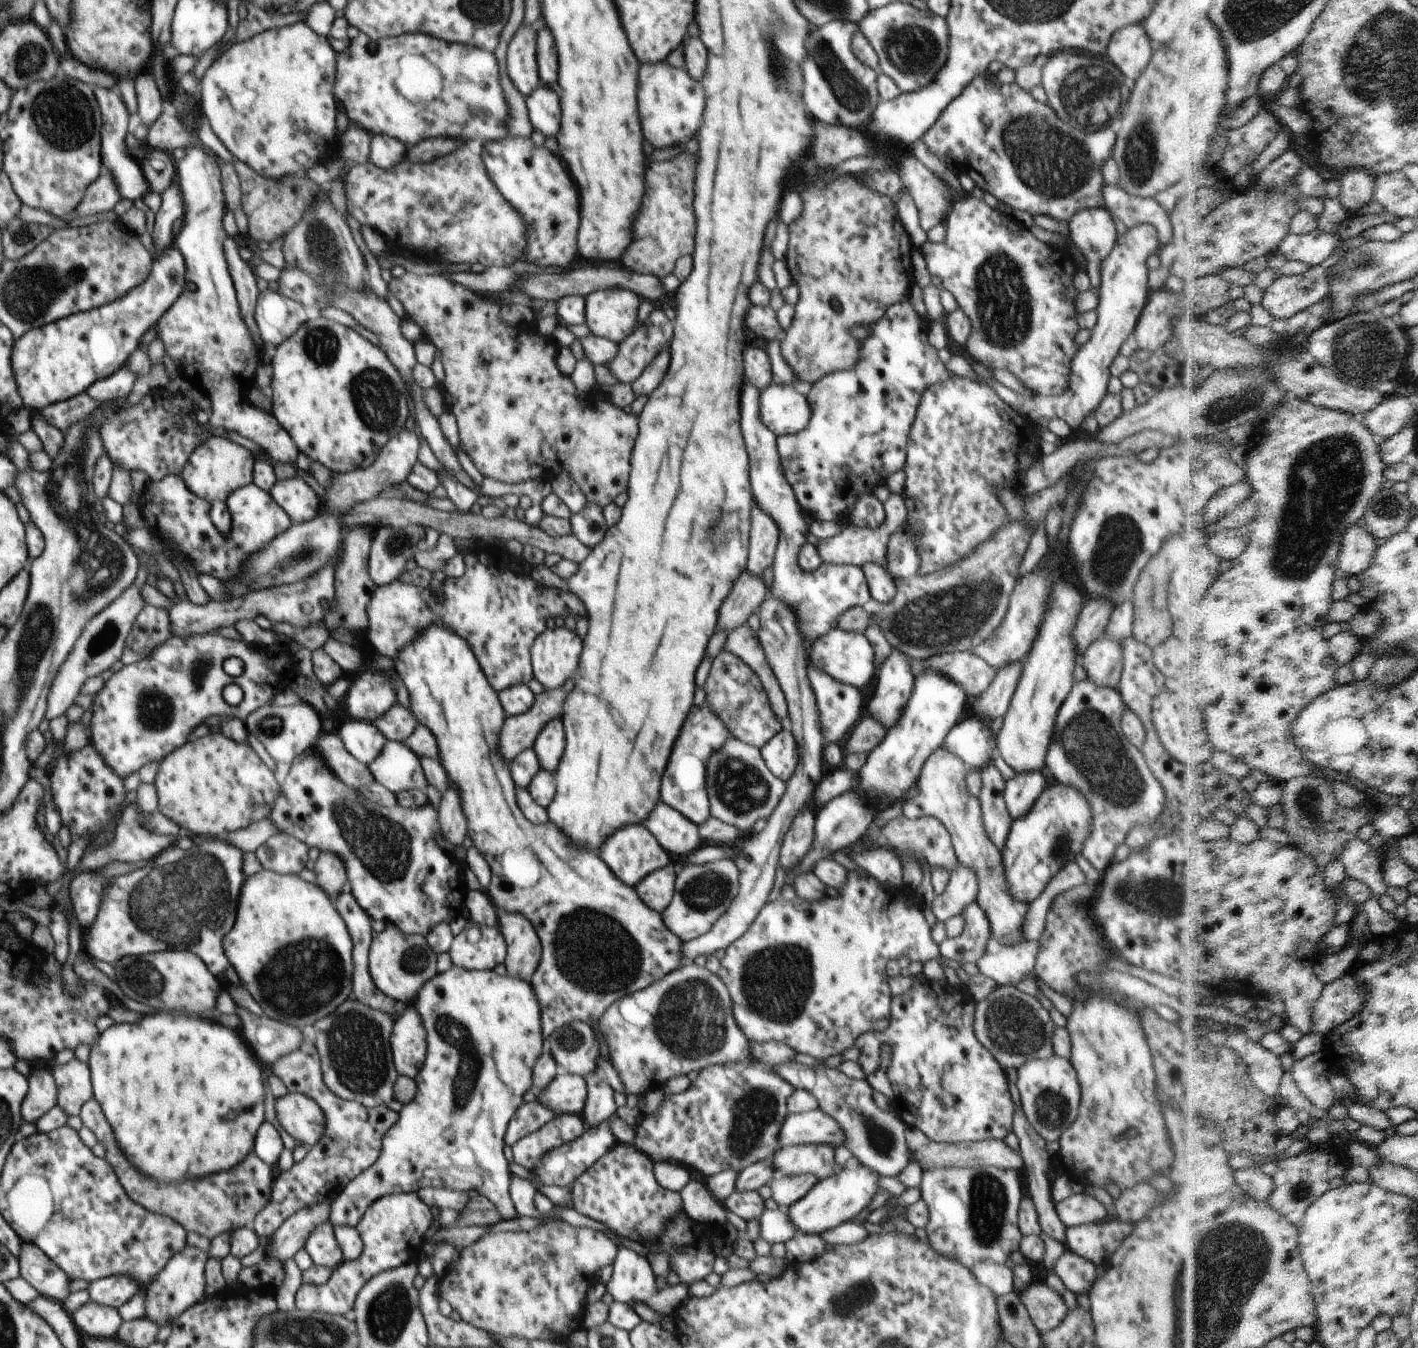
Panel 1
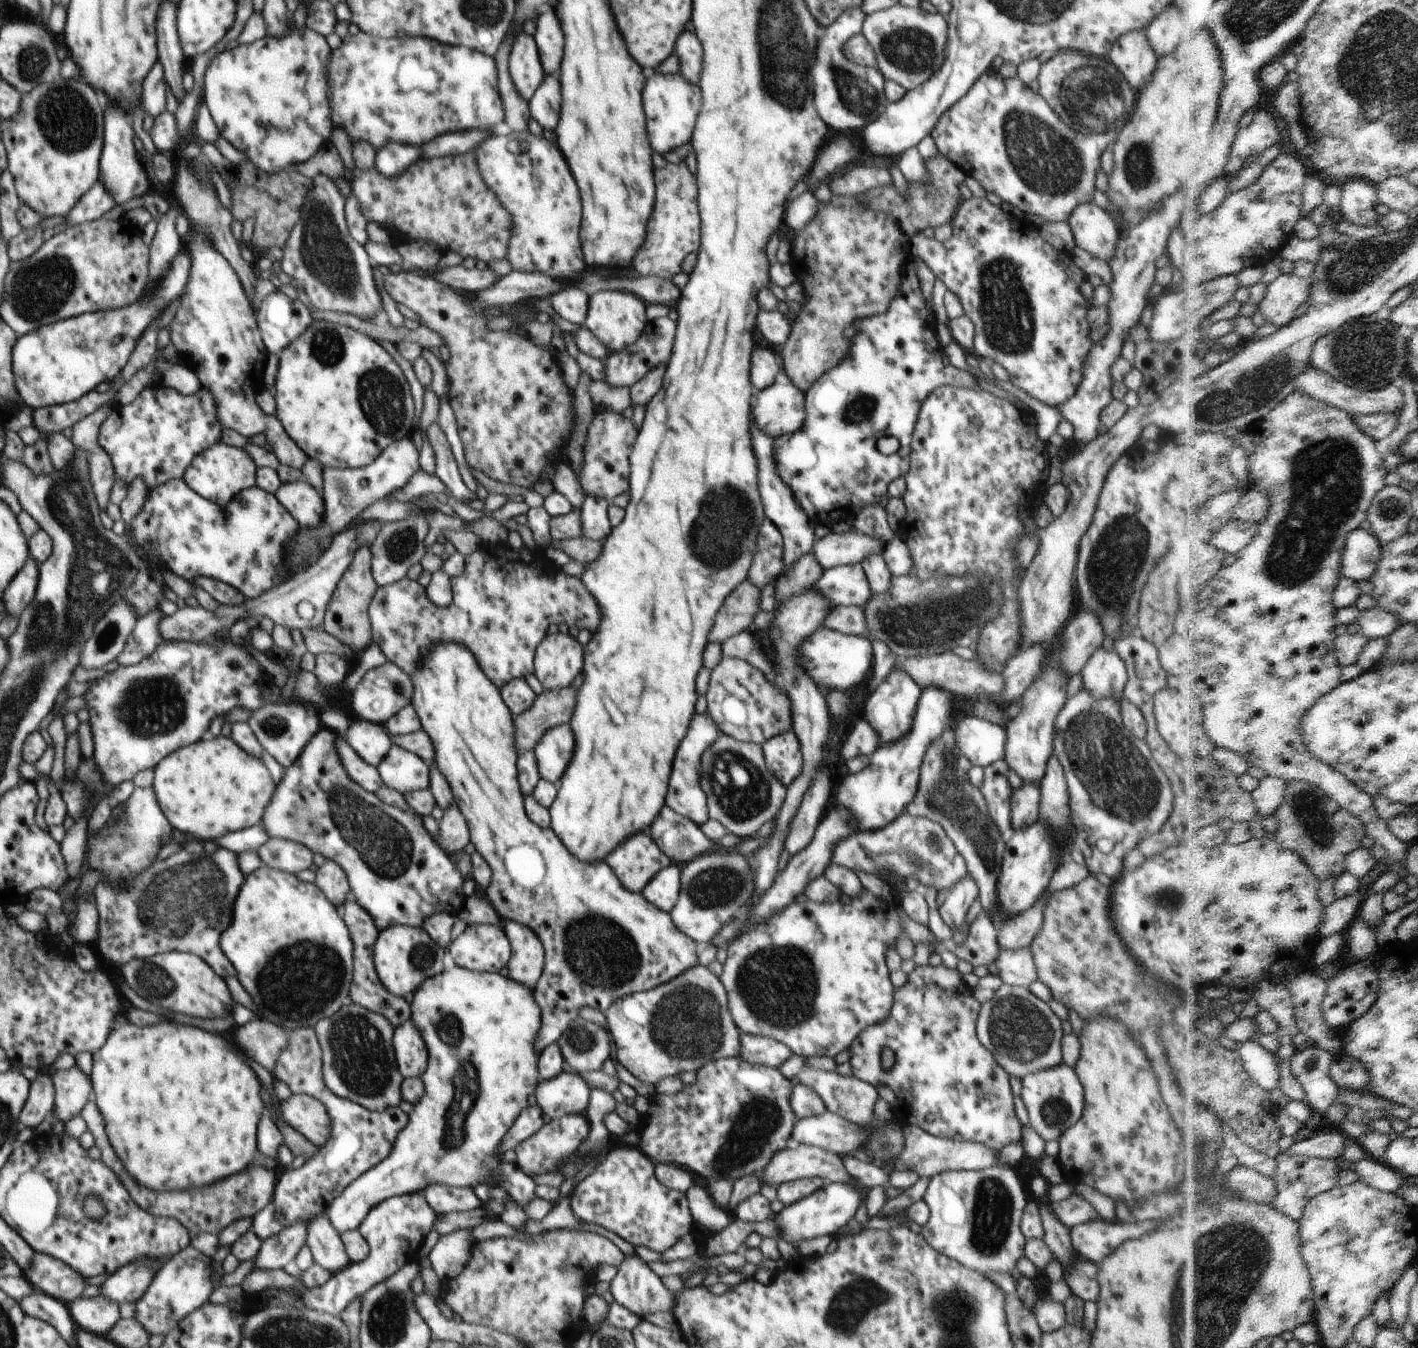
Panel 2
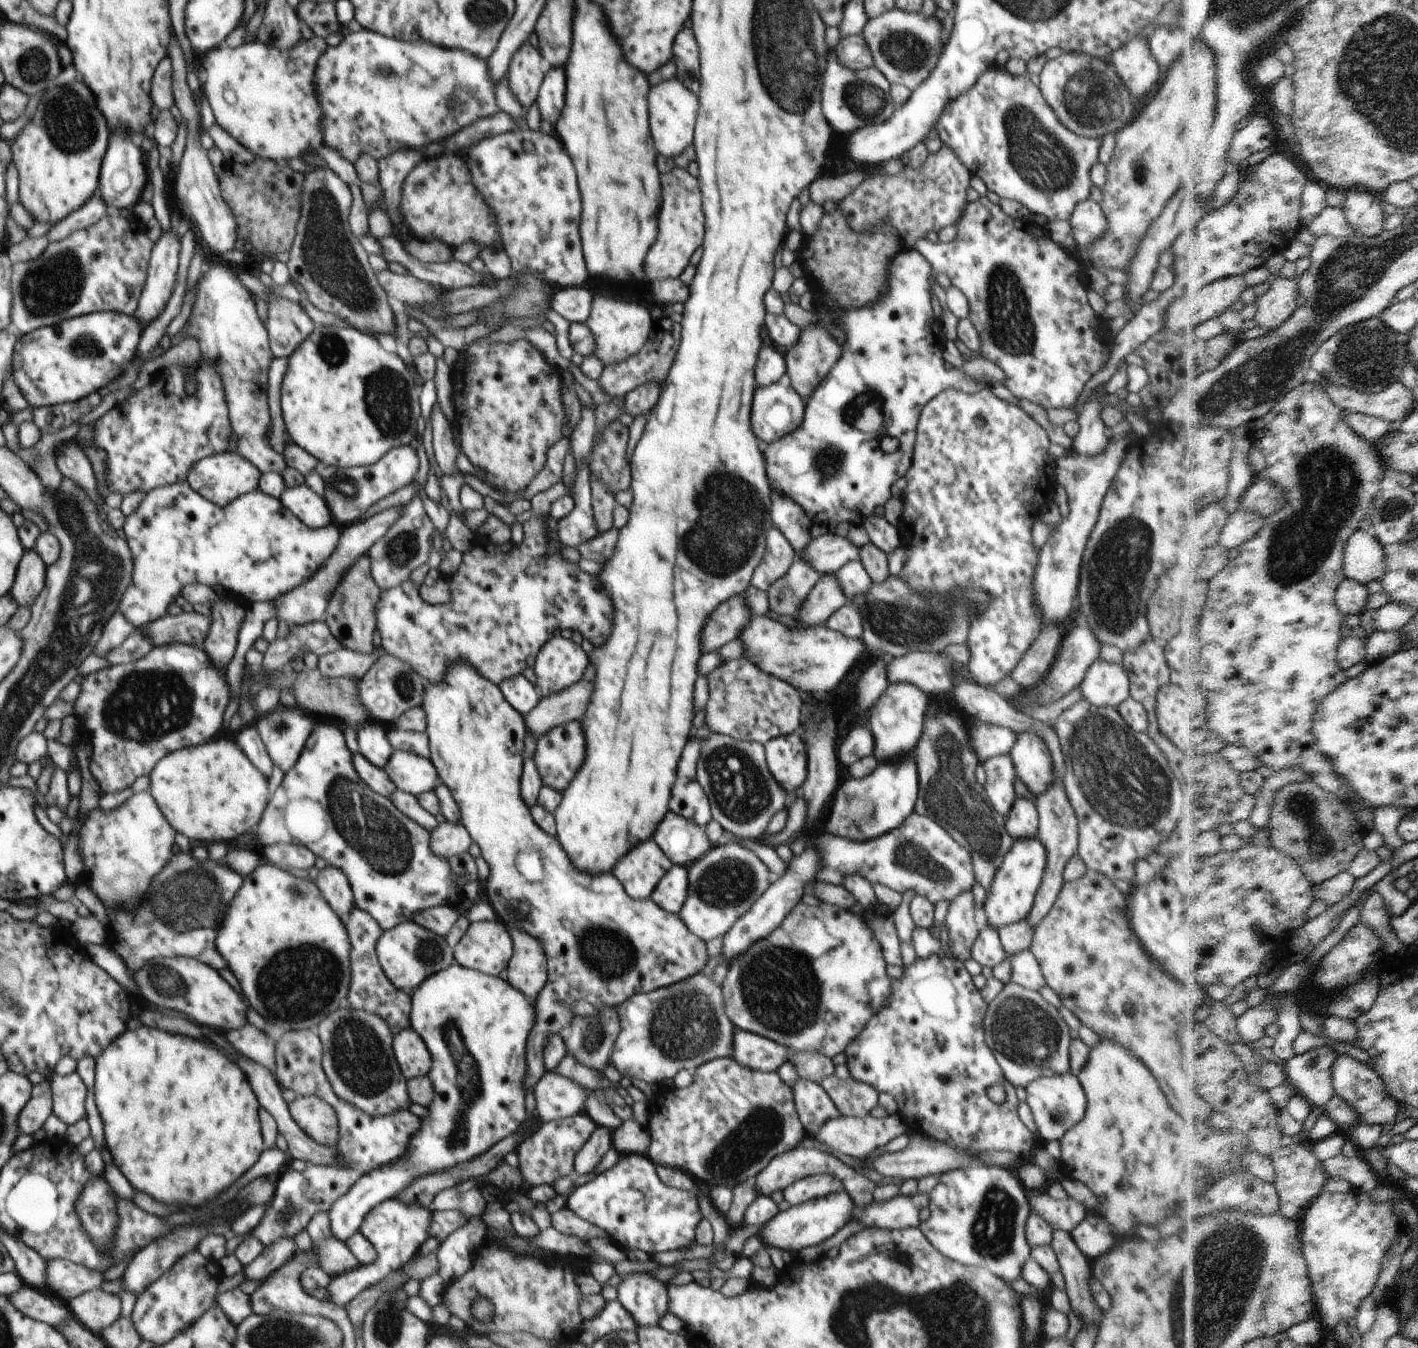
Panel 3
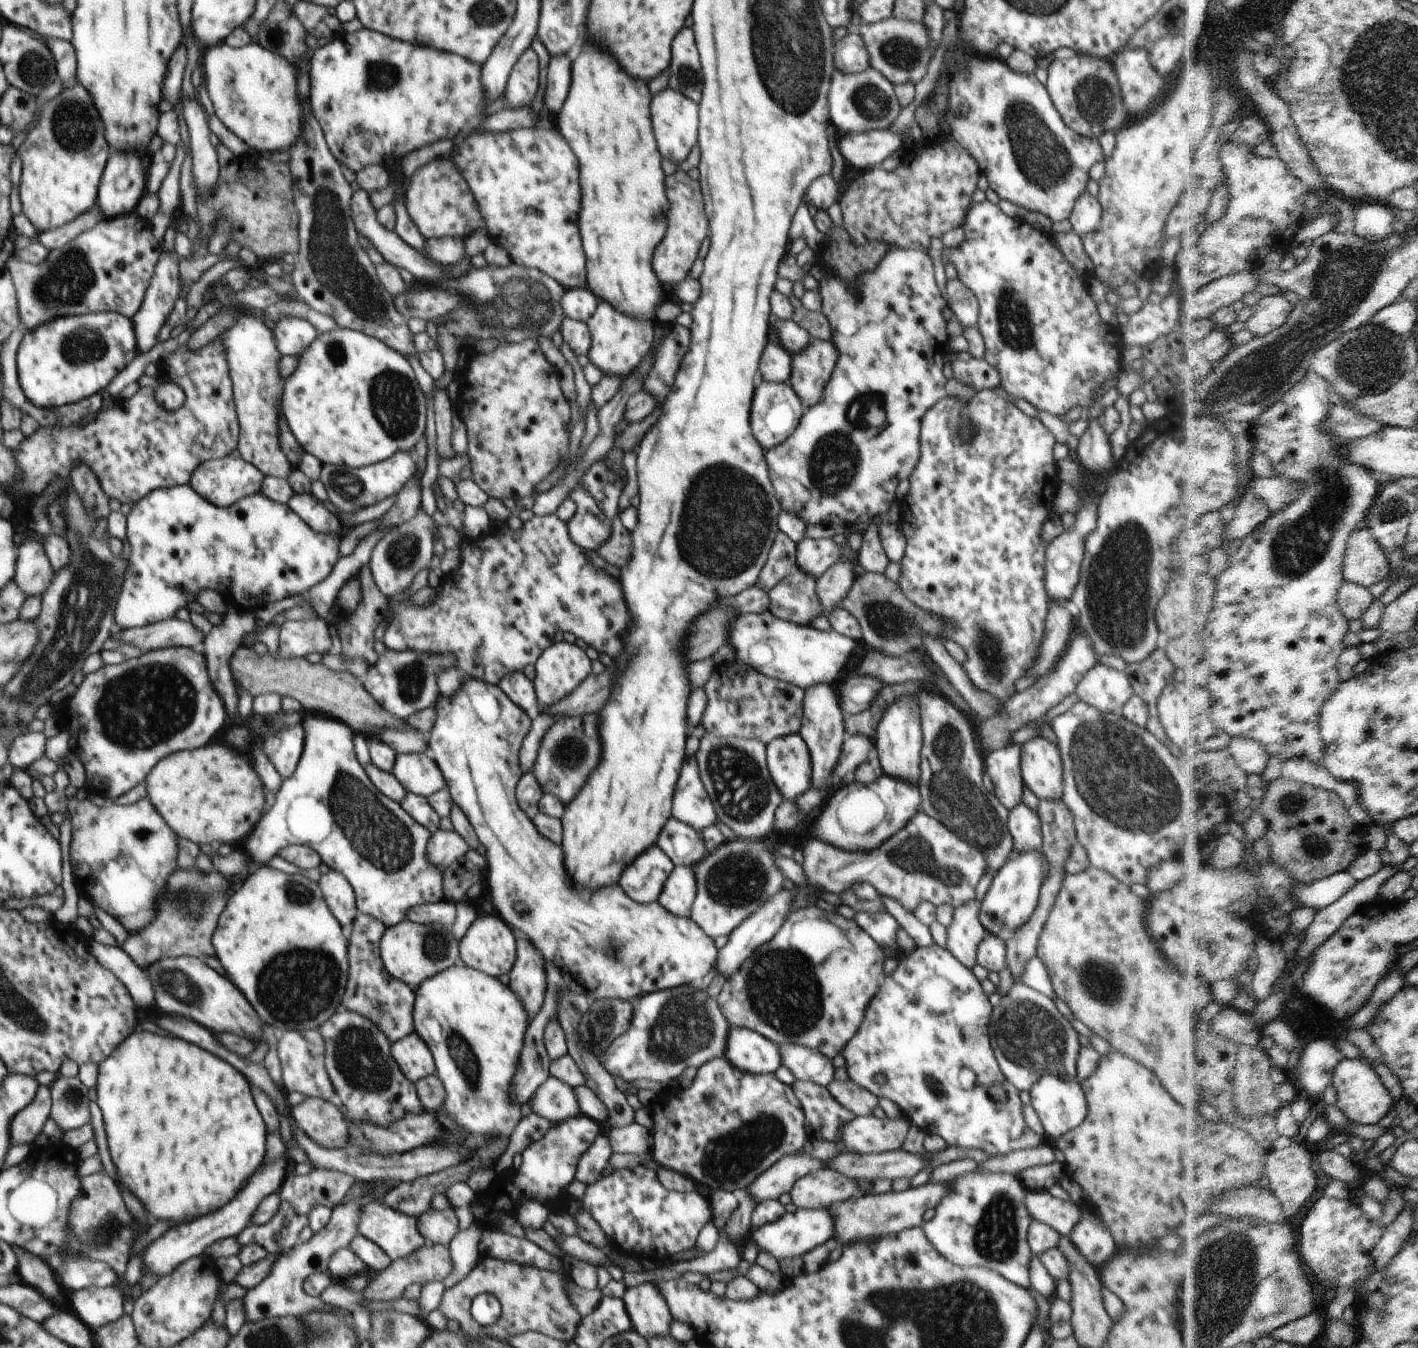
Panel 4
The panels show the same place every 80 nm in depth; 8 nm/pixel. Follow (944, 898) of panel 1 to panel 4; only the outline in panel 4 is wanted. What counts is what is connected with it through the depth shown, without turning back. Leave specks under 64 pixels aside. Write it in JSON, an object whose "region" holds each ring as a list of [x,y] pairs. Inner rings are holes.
{"region":[[[970,901],[955,908],[954,919],[947,929],[947,949],[966,968],[977,964],[977,948],[989,932],[979,921],[979,903]]]}

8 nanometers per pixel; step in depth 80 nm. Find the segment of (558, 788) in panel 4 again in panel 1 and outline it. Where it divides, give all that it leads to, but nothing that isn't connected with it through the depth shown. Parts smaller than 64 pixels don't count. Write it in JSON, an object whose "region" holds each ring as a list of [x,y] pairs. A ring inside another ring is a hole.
{"region":[[[554,719],[547,722],[533,744],[540,769],[554,774],[564,754],[564,748],[566,748],[566,742],[564,742],[562,720]]]}

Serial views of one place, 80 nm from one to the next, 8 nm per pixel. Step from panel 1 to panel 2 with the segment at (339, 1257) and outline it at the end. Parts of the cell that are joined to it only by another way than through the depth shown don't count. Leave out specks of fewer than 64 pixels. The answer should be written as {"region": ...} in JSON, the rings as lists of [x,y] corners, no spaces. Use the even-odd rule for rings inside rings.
{"region":[[[326,1213],[311,1218],[307,1224],[306,1243],[313,1254],[313,1262],[332,1274],[341,1271],[352,1262],[341,1236],[328,1220]]]}

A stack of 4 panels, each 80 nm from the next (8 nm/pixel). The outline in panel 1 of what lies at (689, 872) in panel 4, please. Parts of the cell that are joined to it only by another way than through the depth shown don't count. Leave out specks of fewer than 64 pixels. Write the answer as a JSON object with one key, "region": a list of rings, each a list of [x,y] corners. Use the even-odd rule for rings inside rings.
{"region":[[[672,863],[645,876],[634,888],[651,909],[662,913],[674,896],[678,868]]]}

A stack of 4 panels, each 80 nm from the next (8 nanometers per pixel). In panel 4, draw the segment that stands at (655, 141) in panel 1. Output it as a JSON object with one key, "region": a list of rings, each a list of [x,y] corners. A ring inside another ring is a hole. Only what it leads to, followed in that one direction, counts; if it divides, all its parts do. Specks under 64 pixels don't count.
{"region":[[[670,88],[654,95],[651,104],[652,126],[654,126],[654,136],[656,136],[660,154],[666,160],[672,160],[674,164],[684,162],[698,142],[698,104],[684,98],[680,91]]]}

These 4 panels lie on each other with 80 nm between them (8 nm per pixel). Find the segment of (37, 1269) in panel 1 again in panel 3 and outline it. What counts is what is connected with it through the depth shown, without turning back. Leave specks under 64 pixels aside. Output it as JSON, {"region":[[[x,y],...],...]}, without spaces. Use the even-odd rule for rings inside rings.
{"region":[[[52,1259],[47,1261],[47,1278],[45,1290],[52,1295],[56,1294],[66,1303],[79,1294],[97,1289],[104,1282],[104,1272],[98,1269],[90,1270],[86,1266],[76,1264],[66,1259]]]}

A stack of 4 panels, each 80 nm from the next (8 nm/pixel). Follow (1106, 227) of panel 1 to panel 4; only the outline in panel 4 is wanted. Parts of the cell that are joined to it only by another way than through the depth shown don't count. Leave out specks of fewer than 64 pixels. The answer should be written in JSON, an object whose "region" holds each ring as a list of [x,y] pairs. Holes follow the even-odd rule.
{"region":[[[1082,193],[1076,200],[1069,216],[1072,229],[1082,238],[1085,234],[1092,234],[1100,224],[1102,207],[1099,200],[1088,193]]]}

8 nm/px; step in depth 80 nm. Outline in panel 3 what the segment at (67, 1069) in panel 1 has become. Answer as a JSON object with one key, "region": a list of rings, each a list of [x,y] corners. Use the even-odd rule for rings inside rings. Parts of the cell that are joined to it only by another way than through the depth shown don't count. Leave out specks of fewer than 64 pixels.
{"region":[[[78,1073],[69,1075],[53,1074],[49,1077],[53,1096],[53,1114],[67,1126],[75,1125],[78,1120],[86,1118],[87,1086]]]}

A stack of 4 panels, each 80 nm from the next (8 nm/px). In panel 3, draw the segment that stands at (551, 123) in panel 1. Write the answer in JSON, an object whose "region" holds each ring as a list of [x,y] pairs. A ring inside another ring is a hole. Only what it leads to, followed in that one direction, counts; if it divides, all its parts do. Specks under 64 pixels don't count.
{"region":[[[546,67],[537,99],[541,118],[548,122],[556,122],[562,106],[564,106],[564,92],[566,92],[566,74],[564,68]]]}

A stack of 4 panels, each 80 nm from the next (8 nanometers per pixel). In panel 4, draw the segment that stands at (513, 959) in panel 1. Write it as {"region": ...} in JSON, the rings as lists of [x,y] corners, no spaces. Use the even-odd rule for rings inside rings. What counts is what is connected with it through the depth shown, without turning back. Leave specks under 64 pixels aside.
{"region":[[[520,933],[516,934],[517,953],[509,972],[509,987],[520,999],[529,1018],[542,1008],[547,989],[547,974],[542,953]]]}

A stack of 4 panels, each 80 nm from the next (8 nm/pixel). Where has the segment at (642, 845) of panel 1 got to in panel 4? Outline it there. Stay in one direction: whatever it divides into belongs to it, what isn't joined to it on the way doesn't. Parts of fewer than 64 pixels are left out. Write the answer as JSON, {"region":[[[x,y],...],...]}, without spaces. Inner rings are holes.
{"region":[[[654,844],[624,869],[619,885],[633,901],[653,903],[659,900],[664,883],[674,867],[672,859]]]}

